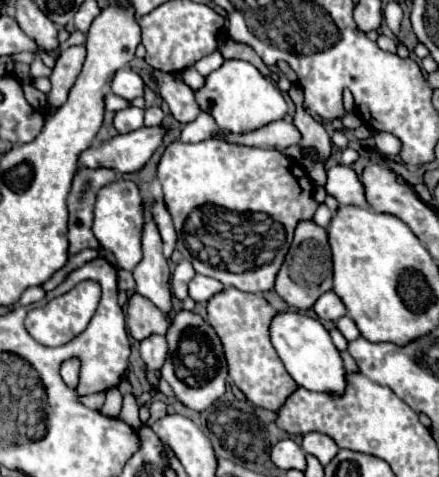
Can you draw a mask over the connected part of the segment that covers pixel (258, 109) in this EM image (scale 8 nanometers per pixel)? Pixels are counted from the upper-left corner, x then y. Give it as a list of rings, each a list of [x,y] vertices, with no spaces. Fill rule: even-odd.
[[[225,61],[217,71],[207,77],[203,89],[195,93],[203,111],[211,113],[219,127],[229,133],[251,133],[267,123],[279,121],[287,113],[287,103],[277,85],[265,79],[251,63],[247,61]]]

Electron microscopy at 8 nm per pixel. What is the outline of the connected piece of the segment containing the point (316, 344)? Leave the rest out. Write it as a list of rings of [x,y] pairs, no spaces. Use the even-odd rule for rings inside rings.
[[[295,311],[277,313],[269,325],[269,337],[285,369],[289,371],[289,375],[295,379],[297,385],[309,391],[323,391],[323,393],[335,393],[335,395],[343,393],[345,367],[337,347],[333,345],[327,329],[319,323],[319,319],[313,319],[309,315],[295,313]]]

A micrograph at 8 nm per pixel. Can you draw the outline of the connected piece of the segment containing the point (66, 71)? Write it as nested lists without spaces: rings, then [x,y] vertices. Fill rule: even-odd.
[[[75,45],[75,47],[69,47],[61,53],[61,57],[57,59],[57,65],[49,77],[53,89],[47,97],[49,105],[53,107],[61,107],[65,101],[67,101],[67,95],[69,95],[69,89],[73,87],[81,67],[83,67],[83,59],[85,59],[85,45]]]

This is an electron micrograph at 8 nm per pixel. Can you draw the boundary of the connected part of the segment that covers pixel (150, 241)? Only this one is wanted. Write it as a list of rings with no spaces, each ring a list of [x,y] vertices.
[[[147,215],[141,233],[143,259],[133,269],[137,291],[153,301],[165,315],[171,309],[171,287],[169,287],[169,265],[161,253],[161,235],[151,215]]]

